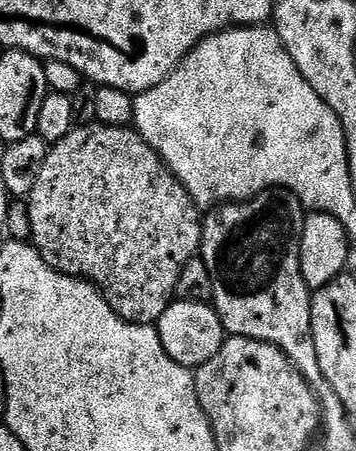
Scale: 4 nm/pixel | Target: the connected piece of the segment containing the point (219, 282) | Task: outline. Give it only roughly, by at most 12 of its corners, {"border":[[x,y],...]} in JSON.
{"border":[[304,203],[219,205],[199,255],[228,336],[319,373]]}

